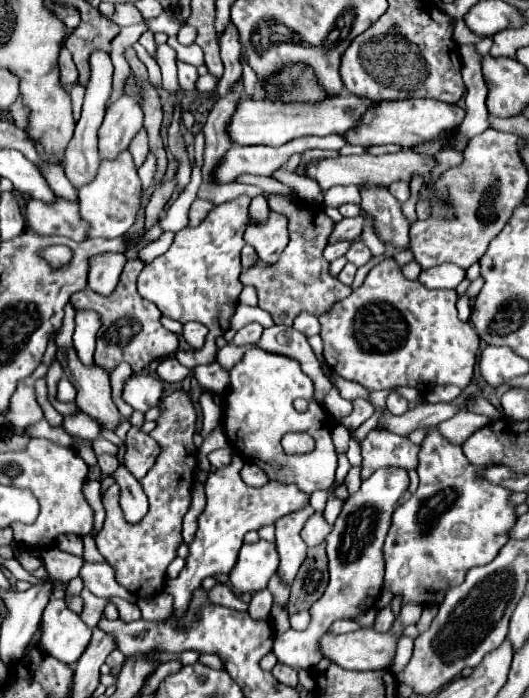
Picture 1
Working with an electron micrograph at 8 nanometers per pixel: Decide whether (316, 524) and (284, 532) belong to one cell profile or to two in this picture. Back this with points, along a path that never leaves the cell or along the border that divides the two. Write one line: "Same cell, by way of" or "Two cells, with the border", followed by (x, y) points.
Two cells, with the border (308, 548), (308, 545), (301, 537), (301, 531), (307, 519), (314, 512)

